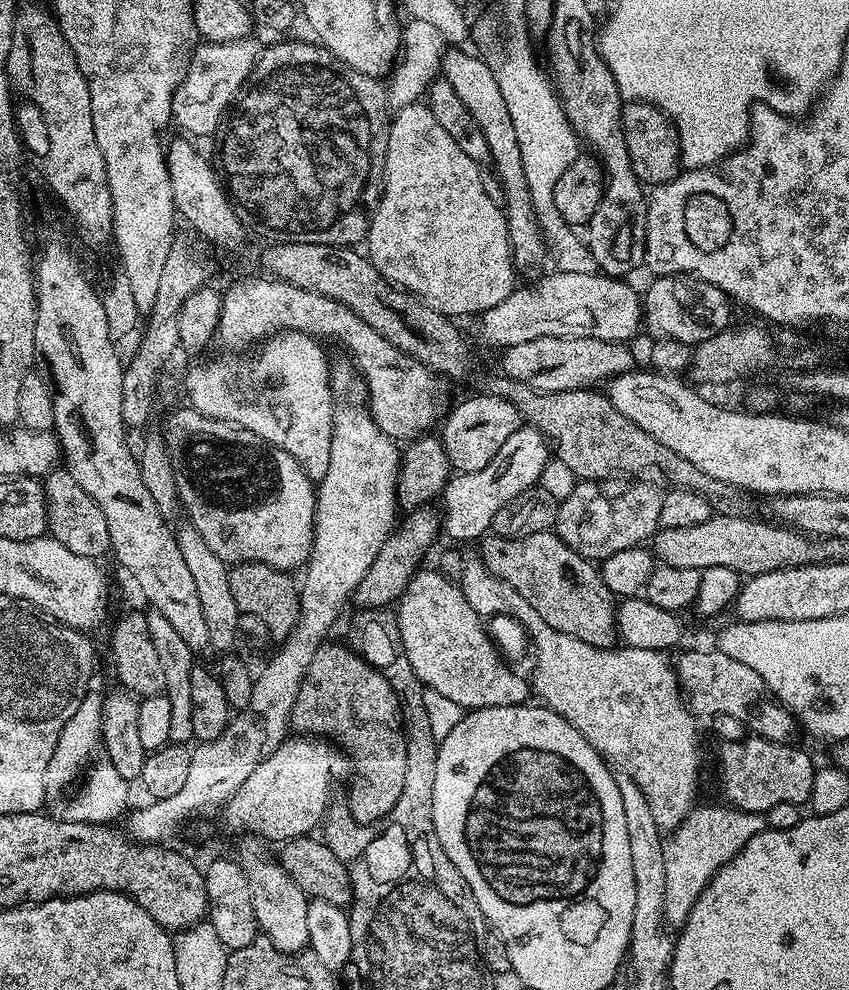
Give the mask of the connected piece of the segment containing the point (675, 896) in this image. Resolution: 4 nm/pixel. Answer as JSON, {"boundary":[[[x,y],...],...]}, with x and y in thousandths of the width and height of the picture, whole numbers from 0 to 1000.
{"boundary":[[[816,815],[810,825],[797,836],[790,837],[781,849],[782,875],[784,877],[784,901],[782,903],[782,928],[788,934],[804,934],[817,911],[852,873],[860,871],[888,846],[900,839],[902,828],[896,821],[876,820],[873,816]]]}

